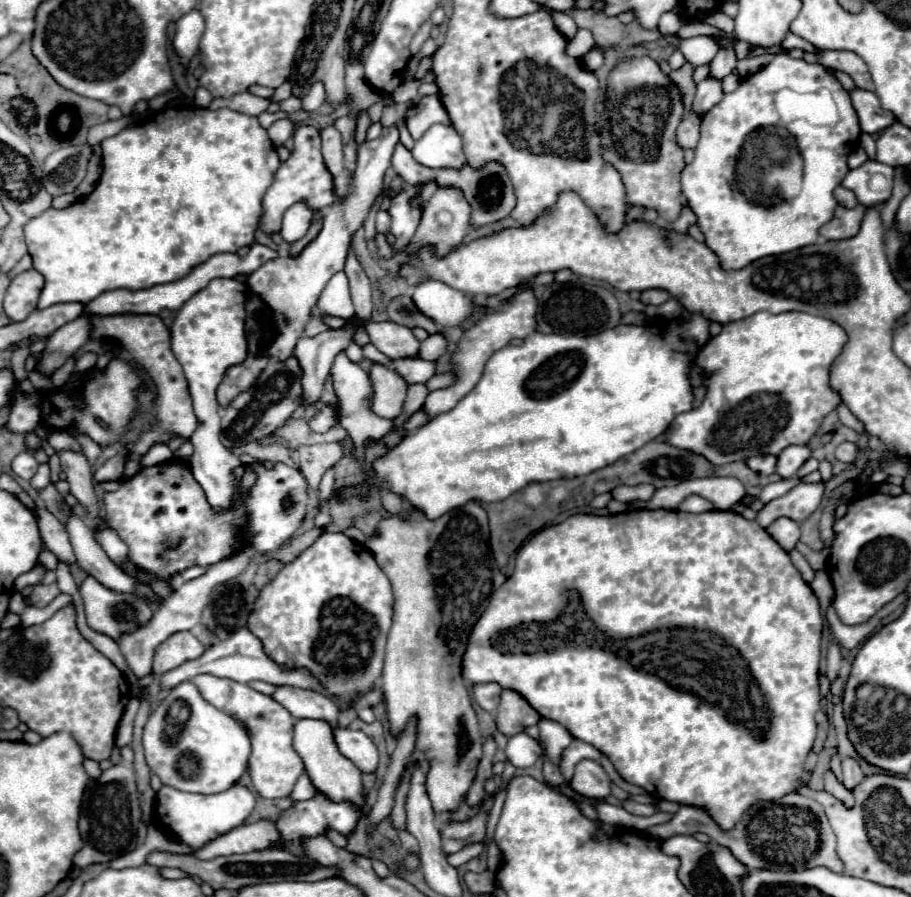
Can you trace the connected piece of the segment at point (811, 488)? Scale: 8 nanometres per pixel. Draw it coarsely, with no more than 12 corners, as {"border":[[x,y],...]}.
{"border":[[799,483],[763,505],[757,523],[805,521],[823,497],[823,483]]}

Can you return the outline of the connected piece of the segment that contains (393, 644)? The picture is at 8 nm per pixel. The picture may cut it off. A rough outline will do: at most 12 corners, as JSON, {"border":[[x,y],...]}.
{"border":[[487,513],[383,519],[365,547],[395,595],[381,679],[391,735],[417,719],[437,815],[483,737],[463,683],[495,585]]}

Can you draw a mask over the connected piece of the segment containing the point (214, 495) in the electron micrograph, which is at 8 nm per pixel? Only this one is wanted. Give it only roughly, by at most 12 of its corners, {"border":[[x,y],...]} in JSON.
{"border":[[213,279],[171,325],[197,429],[191,473],[223,513],[243,463],[215,391],[247,357],[237,279]]}

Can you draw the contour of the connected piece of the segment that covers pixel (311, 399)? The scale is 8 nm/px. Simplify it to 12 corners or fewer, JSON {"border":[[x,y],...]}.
{"border":[[345,327],[299,339],[293,357],[301,367],[301,405],[321,399],[331,363],[357,329]]}

